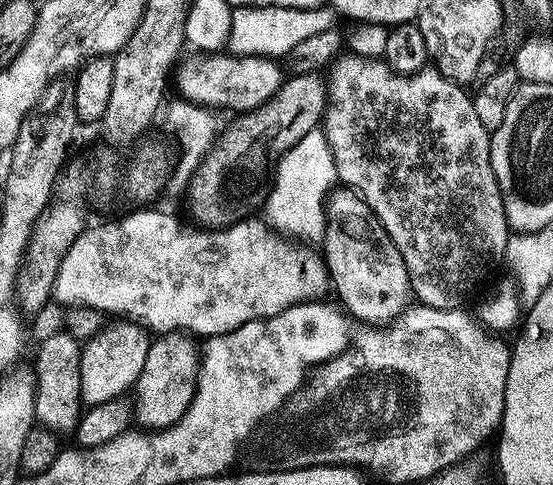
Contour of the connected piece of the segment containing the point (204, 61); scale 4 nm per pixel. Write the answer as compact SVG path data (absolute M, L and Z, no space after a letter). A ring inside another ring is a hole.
M205 53L202 59L186 59L185 57L180 60L175 71L177 87L181 90L178 91L180 98L191 101L194 105L199 105L203 109L203 113L209 115L211 111L215 111L223 103L229 103L235 107L251 107L267 97L267 93L259 93L261 83L255 81L259 78L257 69L263 62L262 56L242 55L240 53L209 54L213 53Z

